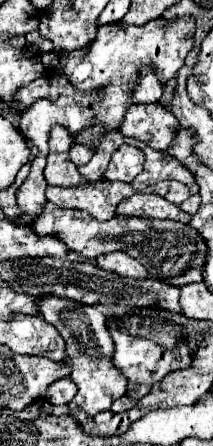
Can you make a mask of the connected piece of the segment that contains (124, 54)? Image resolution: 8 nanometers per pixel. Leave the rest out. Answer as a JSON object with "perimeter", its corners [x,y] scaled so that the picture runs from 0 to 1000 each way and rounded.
{"perimeter":[[[854,40],[854,45],[714,45],[676,58],[601,58],[601,54],[488,54],[460,67],[451,90],[432,94],[432,103],[404,112],[394,130],[319,130],[310,143],[272,148],[272,161],[300,161],[329,179],[338,193],[357,197],[357,211],[338,215],[282,215],[282,224],[235,229],[235,224],[178,224],[169,233],[150,233],[150,242],[131,242],[131,251],[103,256],[94,269],[94,296],[160,323],[178,327],[178,354],[150,363],[150,381],[122,399],[122,408],[94,417],[85,430],[85,457],[103,471],[103,502],[131,502],[150,493],[150,484],[169,484],[169,475],[188,475],[188,462],[216,453],[207,426],[216,426],[216,404],[207,404],[207,354],[216,354],[216,318],[225,318],[225,296],[244,283],[291,278],[300,287],[319,287],[338,296],[338,305],[357,305],[376,291],[413,287],[423,278],[479,278],[488,287],[545,291],[563,283],[563,269],[582,265],[592,242],[620,233],[620,188],[638,188],[638,170],[648,170],[648,152],[667,152],[676,143],[714,143],[732,152],[732,170],[751,175],[761,188],[779,188],[854,148],[864,148],[864,130],[873,121],[901,112],[911,103],[911,40]]]}

